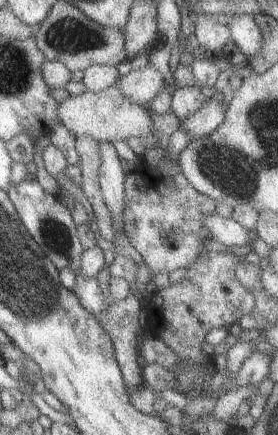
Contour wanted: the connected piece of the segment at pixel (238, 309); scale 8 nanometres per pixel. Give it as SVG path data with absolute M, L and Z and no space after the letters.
M201 252L186 269L181 281L168 283L160 290L151 290L147 297L149 334L160 339L170 351L174 351L178 361L184 363L184 369L170 371L174 375L174 387L188 401L193 393L206 391L212 377L208 368L205 368L210 365L210 357L201 349L204 335L213 328L238 323L244 315L253 311L253 295L235 279L235 266L240 260L232 253Z

